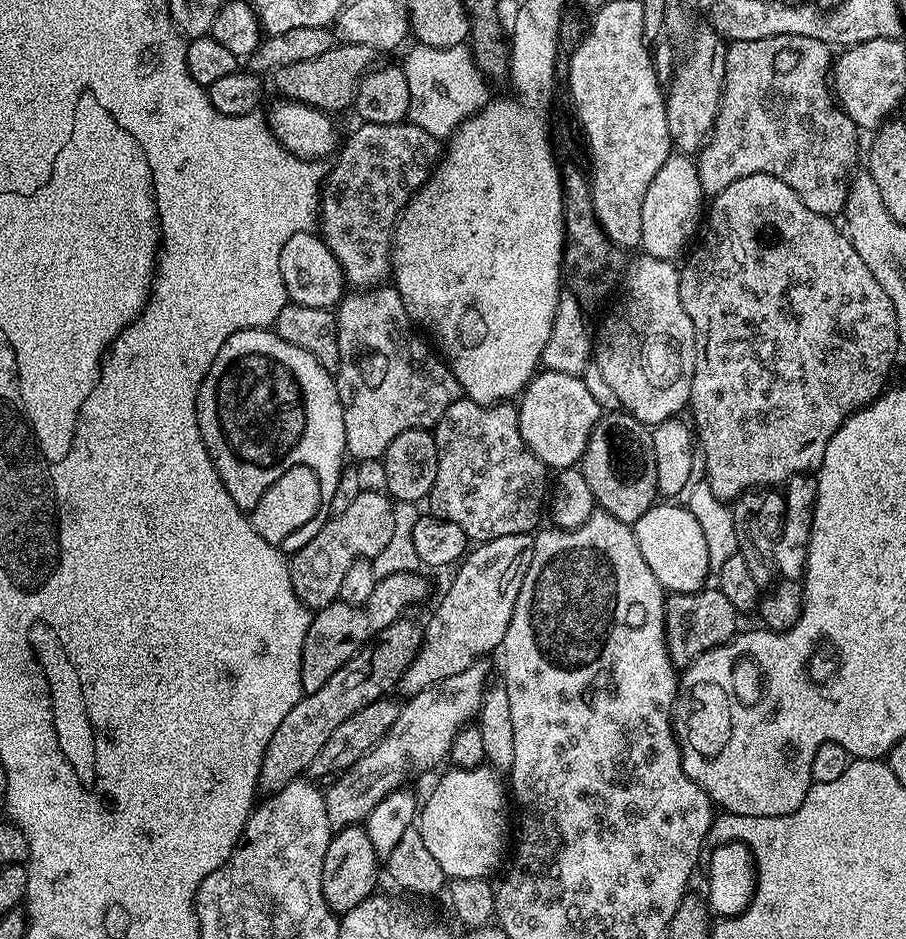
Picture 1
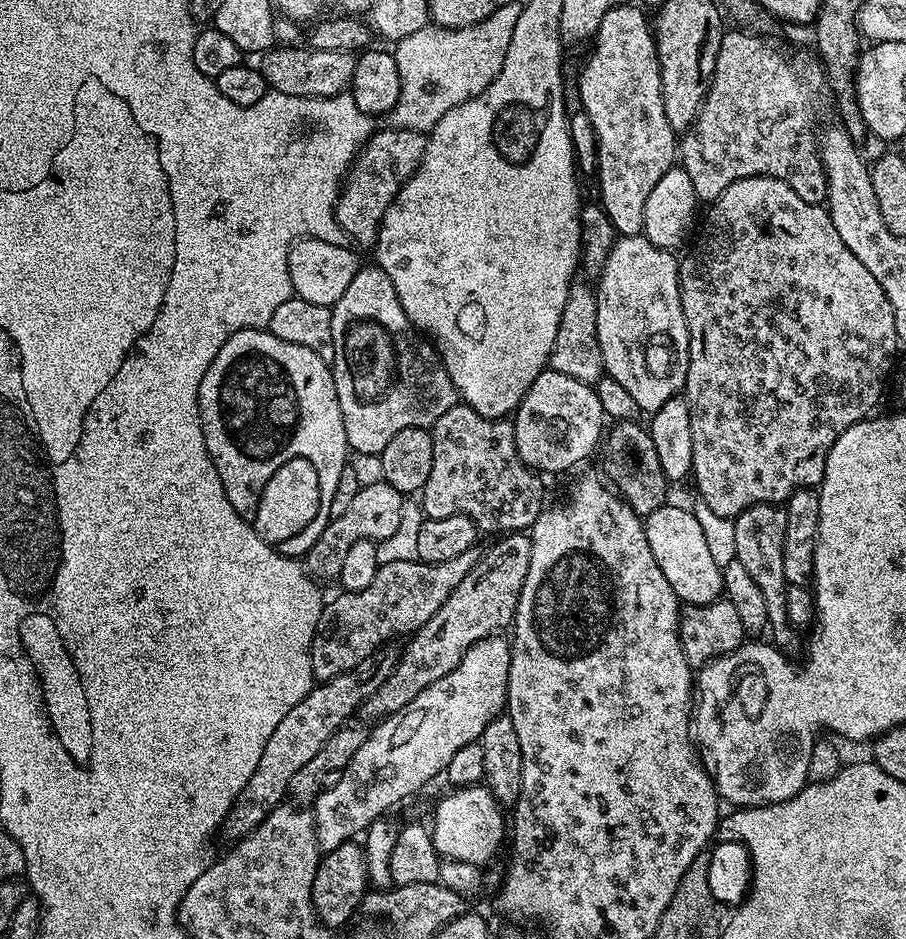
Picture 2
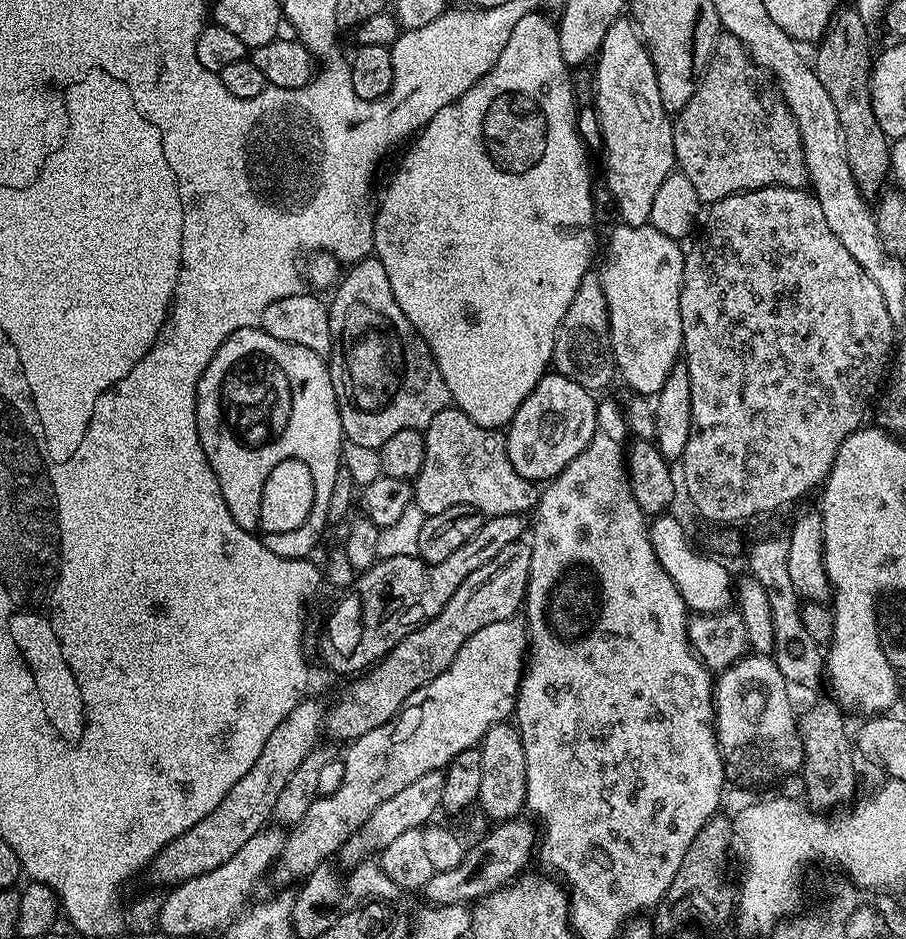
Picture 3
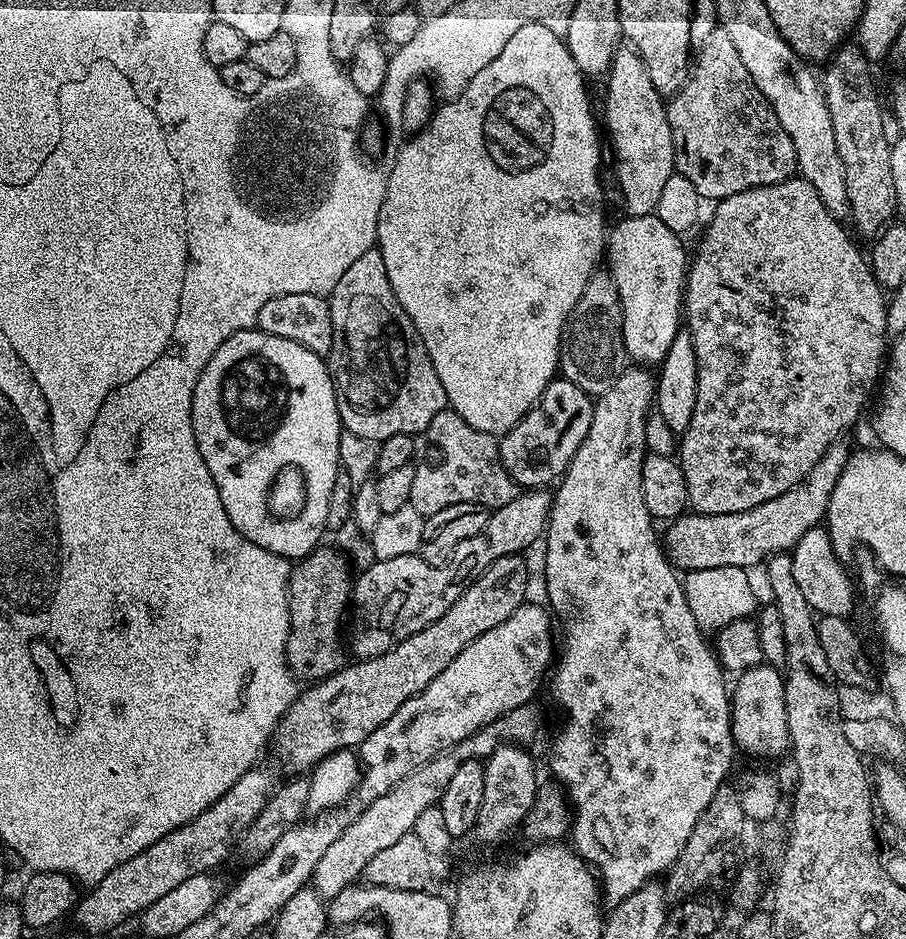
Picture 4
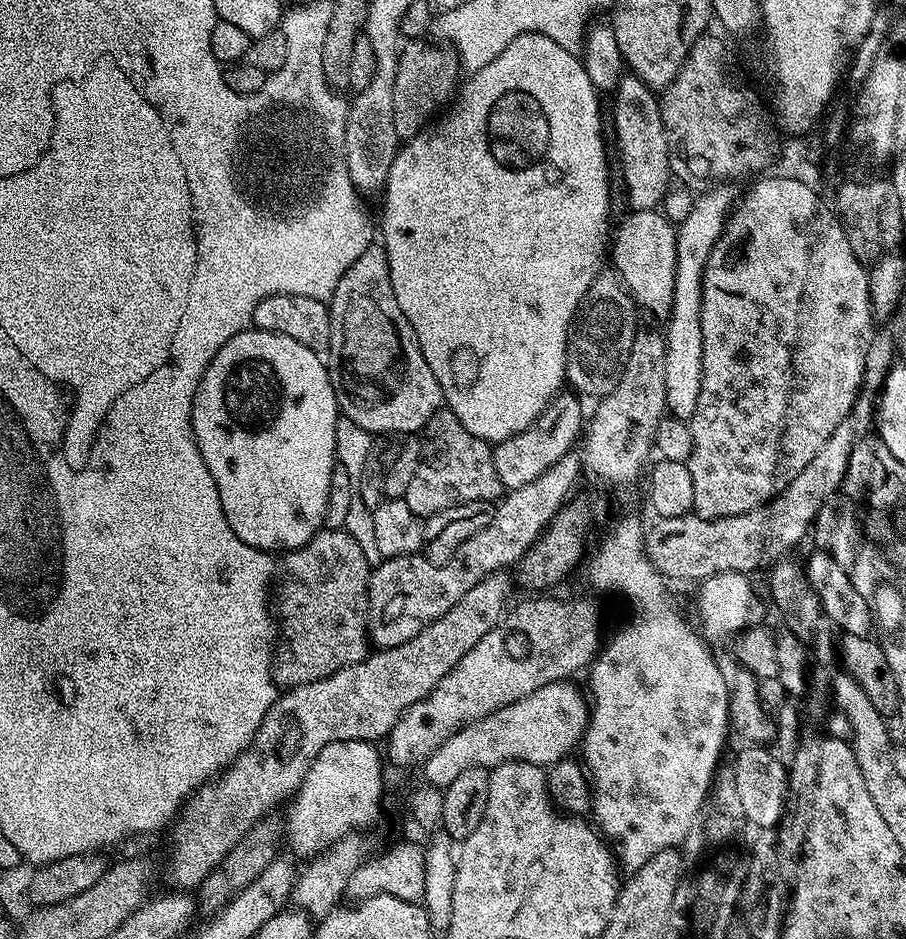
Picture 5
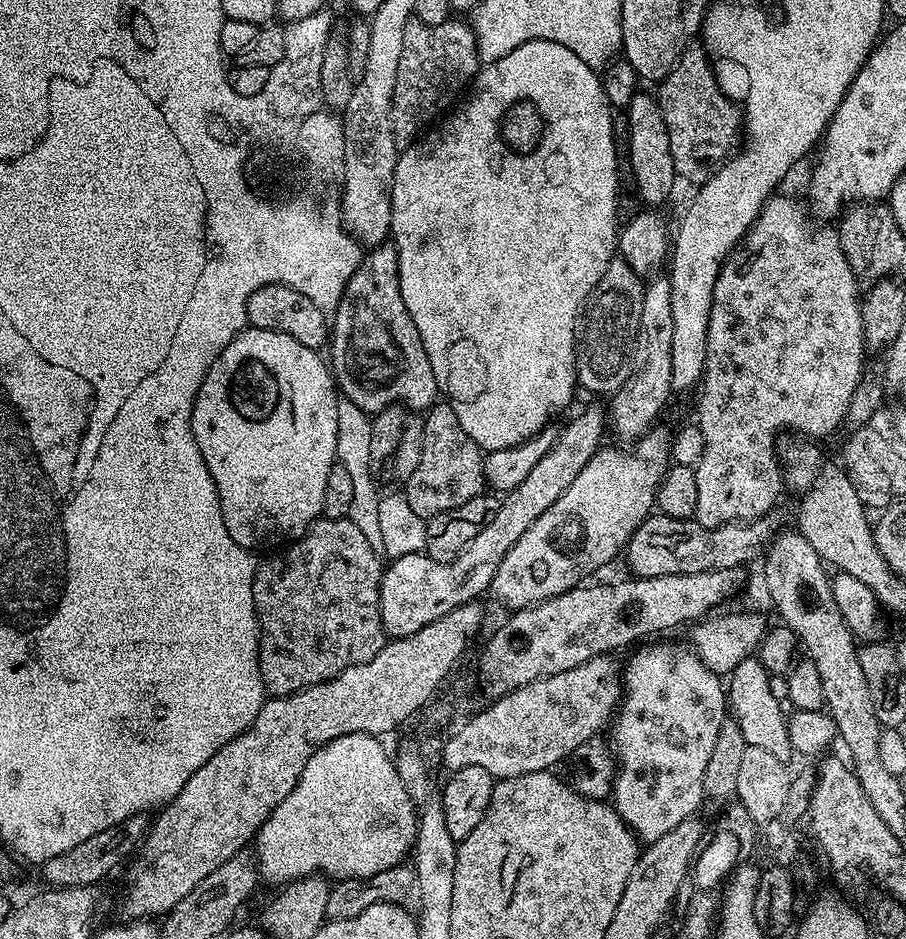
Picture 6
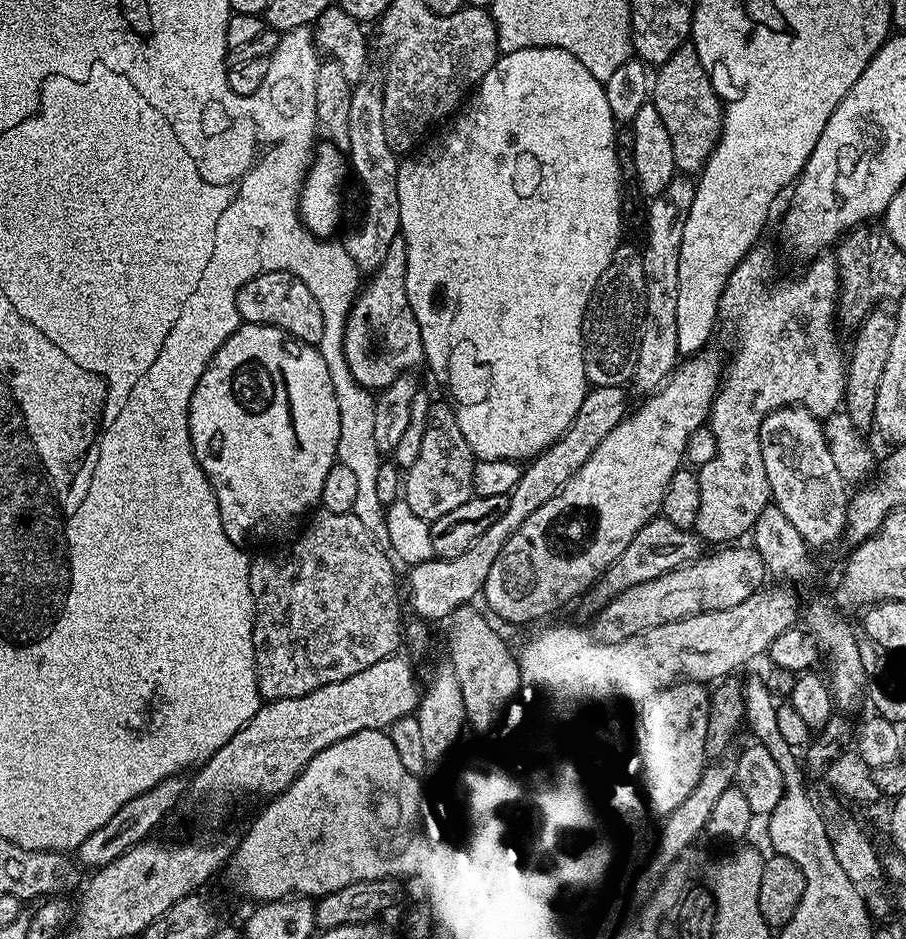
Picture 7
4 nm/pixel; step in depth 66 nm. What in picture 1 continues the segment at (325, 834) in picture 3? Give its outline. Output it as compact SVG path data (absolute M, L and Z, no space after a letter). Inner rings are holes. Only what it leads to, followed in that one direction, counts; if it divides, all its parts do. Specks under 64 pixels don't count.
M487 663L471 664L454 678L442 678L416 696L407 697L398 722L354 766L341 771L324 792L326 818L333 829L359 825L395 788L401 787L411 772L428 772L435 764L445 763L454 738L479 717L484 694L489 687Z

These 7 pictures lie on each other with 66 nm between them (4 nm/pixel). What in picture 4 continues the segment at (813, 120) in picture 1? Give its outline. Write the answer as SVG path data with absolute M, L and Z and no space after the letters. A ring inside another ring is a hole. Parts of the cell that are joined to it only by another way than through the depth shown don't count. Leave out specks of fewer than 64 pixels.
M717 26L706 42L696 49L688 81L670 97L666 107L674 146L675 171L694 186L701 201L719 202L730 198L730 194L782 184L797 175L794 142L790 142L790 134L786 134L782 122L778 122L774 110L758 86L754 86L746 66L742 66L742 58L738 58L734 42L730 42L724 28Z

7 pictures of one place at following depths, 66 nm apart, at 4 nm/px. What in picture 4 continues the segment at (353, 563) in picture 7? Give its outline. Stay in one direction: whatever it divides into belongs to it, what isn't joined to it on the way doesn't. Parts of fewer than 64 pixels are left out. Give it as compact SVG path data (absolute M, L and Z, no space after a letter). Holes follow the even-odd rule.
M321 546L315 548L309 556L304 557L299 561L292 569L292 577L288 579L288 609L290 610L290 634L288 635L288 668L292 672L293 676L299 678L304 682L315 682L318 680L324 680L327 676L333 676L339 670L339 668L345 667L346 659L344 660L344 652L346 656L346 644L340 641L340 627L345 627L346 617L350 612L350 601L352 598L352 590L354 587L354 572L348 569L348 560L340 552L335 552L332 548L327 546Z

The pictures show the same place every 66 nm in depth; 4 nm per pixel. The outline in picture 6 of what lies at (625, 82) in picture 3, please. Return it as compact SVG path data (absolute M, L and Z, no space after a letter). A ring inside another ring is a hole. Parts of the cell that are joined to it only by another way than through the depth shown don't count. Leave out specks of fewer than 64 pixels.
M637 94L626 107L628 113L628 164L632 167L632 180L636 183L636 192L645 200L645 205L660 206L672 192L672 187L678 184L674 170L674 158L670 154L670 138L666 134L666 122L662 118L659 99L655 95L643 96Z

